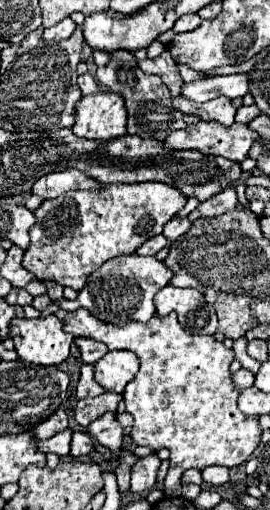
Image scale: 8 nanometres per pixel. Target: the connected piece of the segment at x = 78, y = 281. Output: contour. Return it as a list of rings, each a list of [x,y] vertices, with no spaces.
[[[134,183],[134,185],[110,185],[100,191],[74,191],[64,193],[56,199],[44,201],[36,209],[36,225],[30,229],[30,247],[24,253],[24,269],[28,269],[40,281],[56,281],[62,287],[72,287],[80,291],[86,285],[90,273],[94,273],[102,263],[120,255],[134,255],[136,249],[154,235],[162,233],[164,223],[168,223],[182,207],[186,197],[166,185],[166,183]]]

